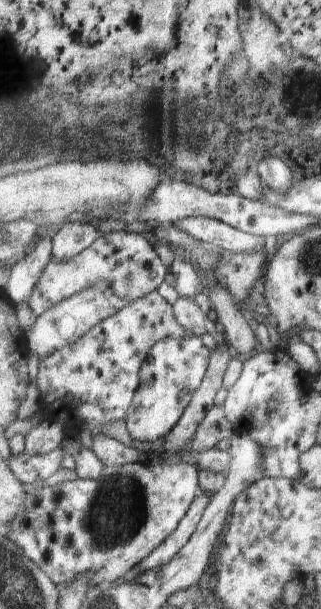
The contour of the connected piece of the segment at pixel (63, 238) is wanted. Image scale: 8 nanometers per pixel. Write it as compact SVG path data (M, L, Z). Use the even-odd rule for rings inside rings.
M78 217L66 222L53 239L53 254L57 260L69 260L86 251L102 236L95 221L81 222Z

